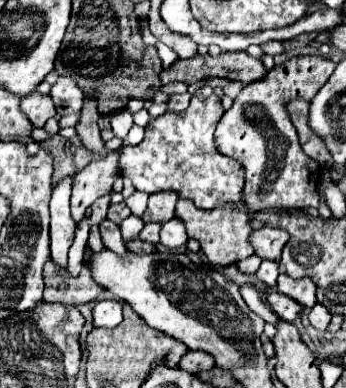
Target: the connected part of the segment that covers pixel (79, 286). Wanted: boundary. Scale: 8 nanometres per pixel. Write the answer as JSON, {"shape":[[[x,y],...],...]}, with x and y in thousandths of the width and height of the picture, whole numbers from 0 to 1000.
{"shape":[[[145,668],[127,693],[127,776],[139,781],[185,781],[185,786],[237,786],[283,771],[306,745],[289,740],[266,719],[260,683],[237,688],[237,704],[225,714],[208,714],[197,698],[168,693],[162,673]]]}

